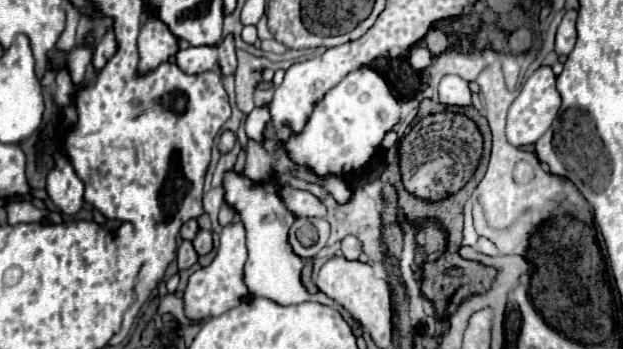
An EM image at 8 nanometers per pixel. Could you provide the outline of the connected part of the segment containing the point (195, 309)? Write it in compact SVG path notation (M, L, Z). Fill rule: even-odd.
M240 221L228 223L222 229L220 249L216 253L216 259L208 267L192 273L192 277L188 281L188 287L186 287L186 293L184 293L186 317L192 319L192 321L202 321L202 319L216 317L216 315L240 305L248 295L248 289L244 285L244 263L246 263L246 231L244 231L244 225Z

